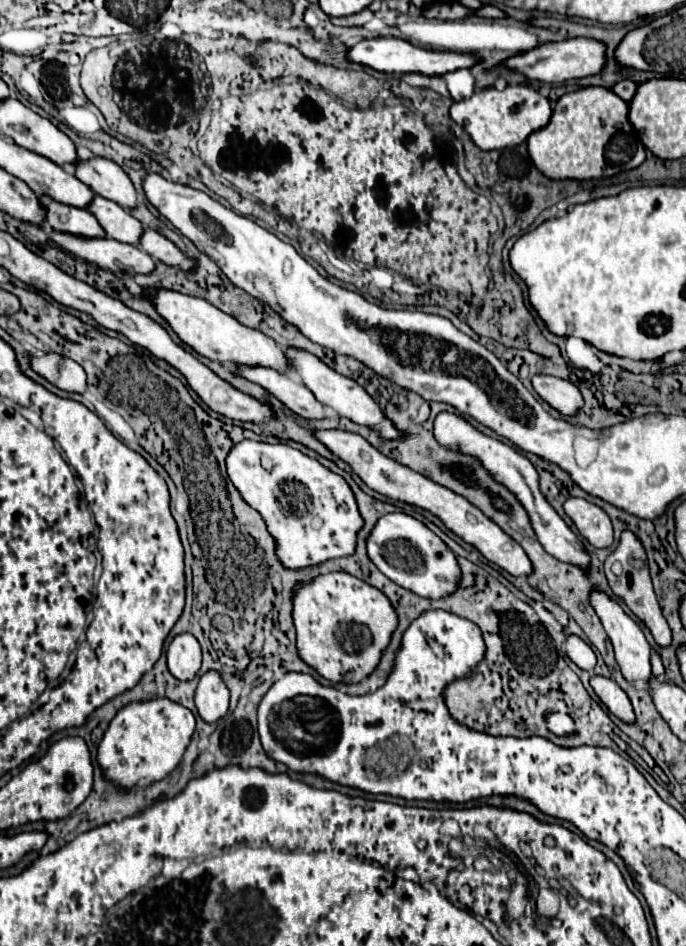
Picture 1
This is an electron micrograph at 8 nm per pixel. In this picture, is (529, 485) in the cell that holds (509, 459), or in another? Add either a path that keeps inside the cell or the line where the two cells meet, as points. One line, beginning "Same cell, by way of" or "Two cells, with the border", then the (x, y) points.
Same cell, by way of (530, 475)

